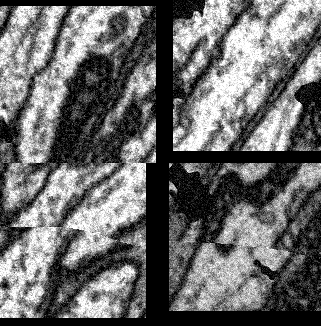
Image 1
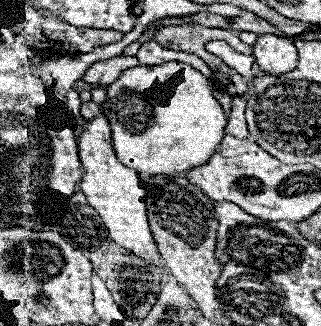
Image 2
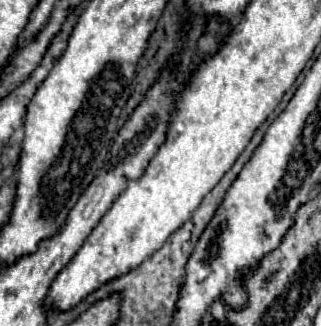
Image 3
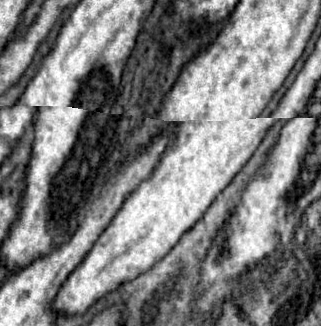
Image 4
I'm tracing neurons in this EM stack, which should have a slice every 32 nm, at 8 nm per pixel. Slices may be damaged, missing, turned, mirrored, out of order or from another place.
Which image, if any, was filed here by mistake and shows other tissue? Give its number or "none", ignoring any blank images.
2

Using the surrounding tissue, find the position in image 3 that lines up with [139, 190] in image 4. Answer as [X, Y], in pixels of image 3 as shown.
[128, 190]

